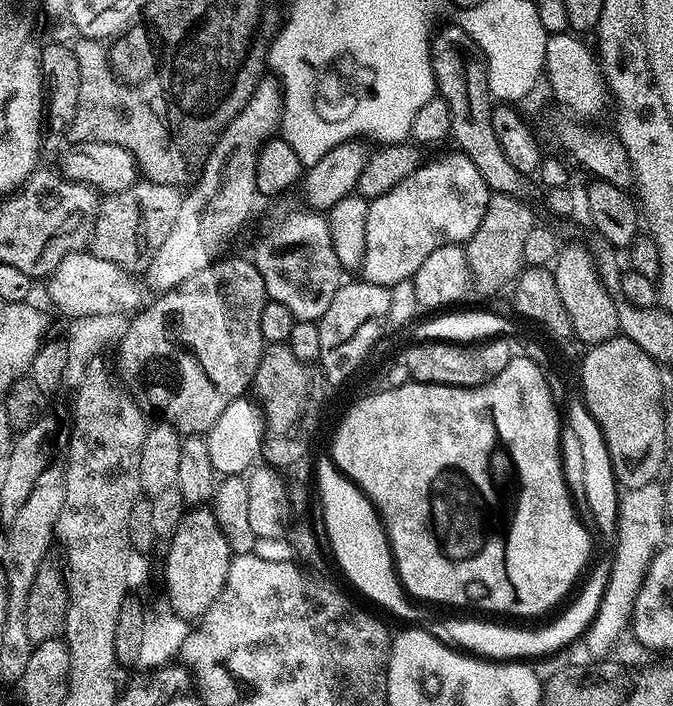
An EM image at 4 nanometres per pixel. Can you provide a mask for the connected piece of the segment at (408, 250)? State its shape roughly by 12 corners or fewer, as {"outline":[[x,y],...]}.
{"outline":[[464,153],[368,205],[363,279],[386,289],[478,230],[490,193]]}

